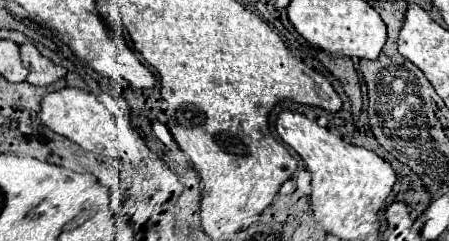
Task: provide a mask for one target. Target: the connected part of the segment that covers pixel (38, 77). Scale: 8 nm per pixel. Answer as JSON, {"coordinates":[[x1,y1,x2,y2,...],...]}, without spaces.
{"coordinates":[[21,44,21,60,29,70,27,82,33,86,49,86,65,76,65,68,53,64,49,58,41,56,33,44]]}

